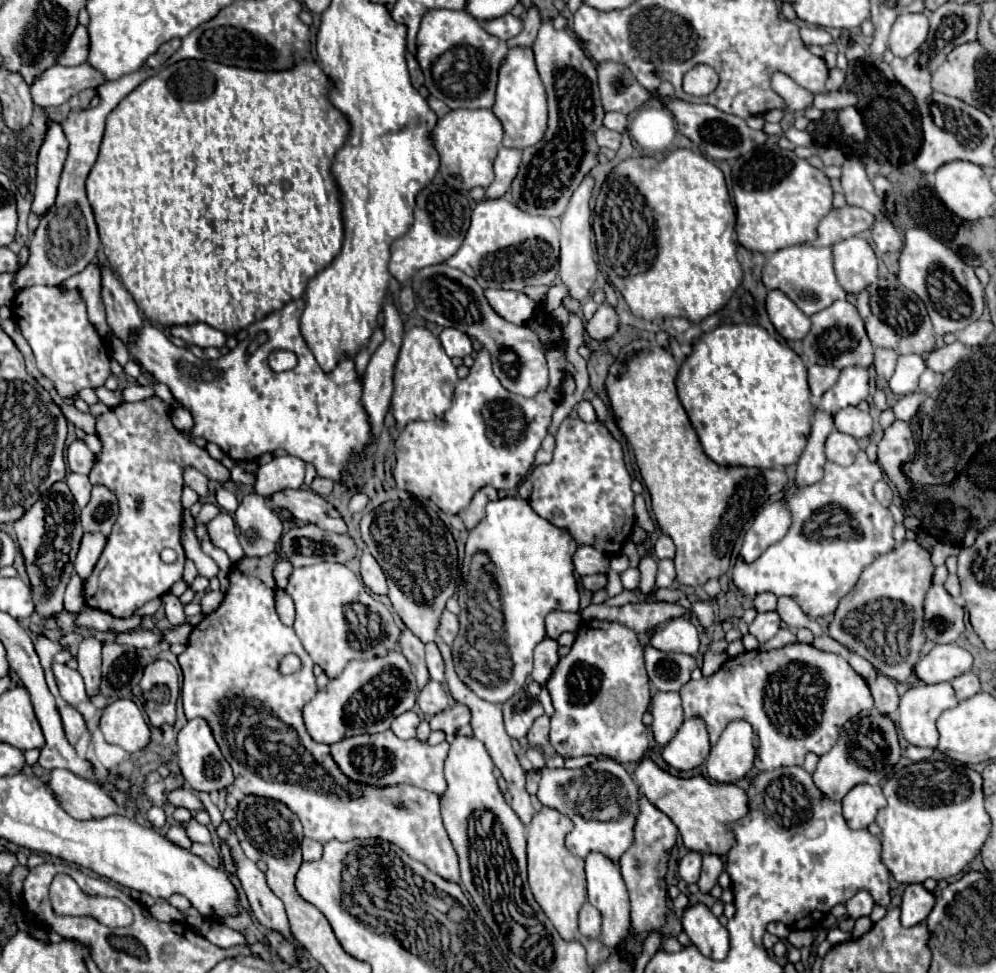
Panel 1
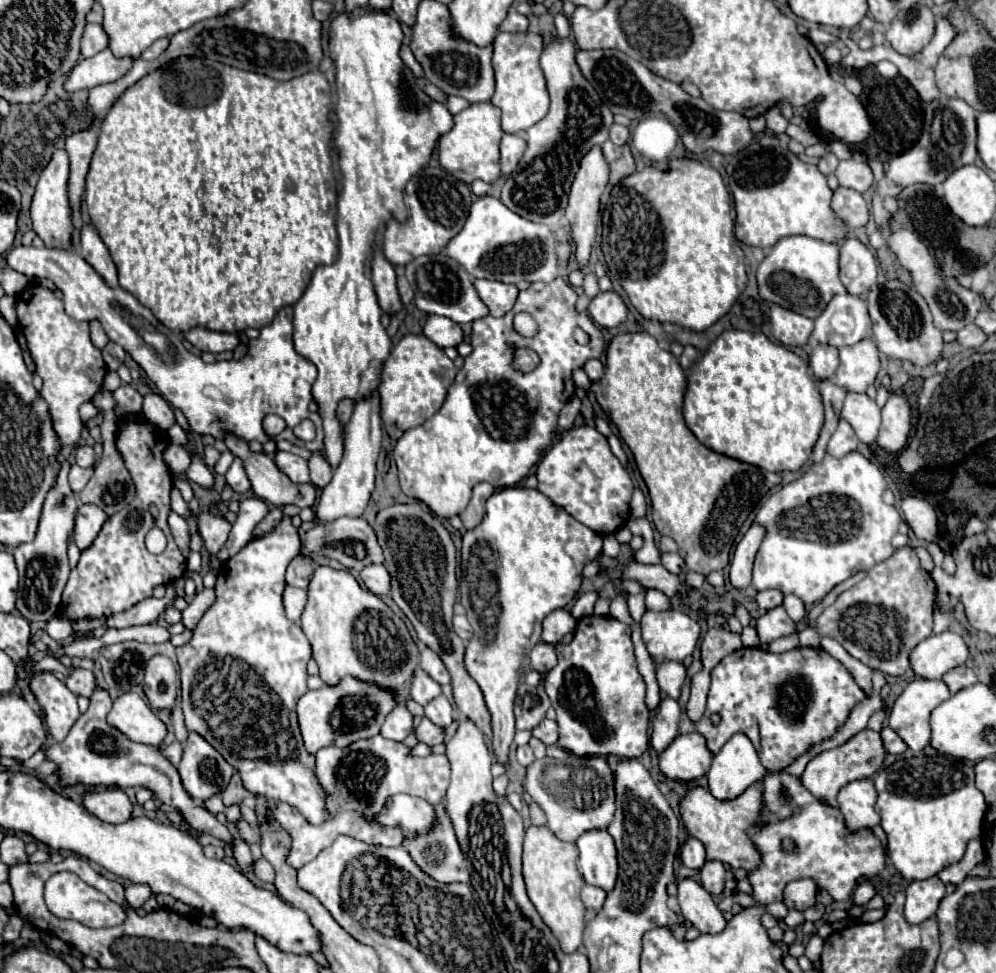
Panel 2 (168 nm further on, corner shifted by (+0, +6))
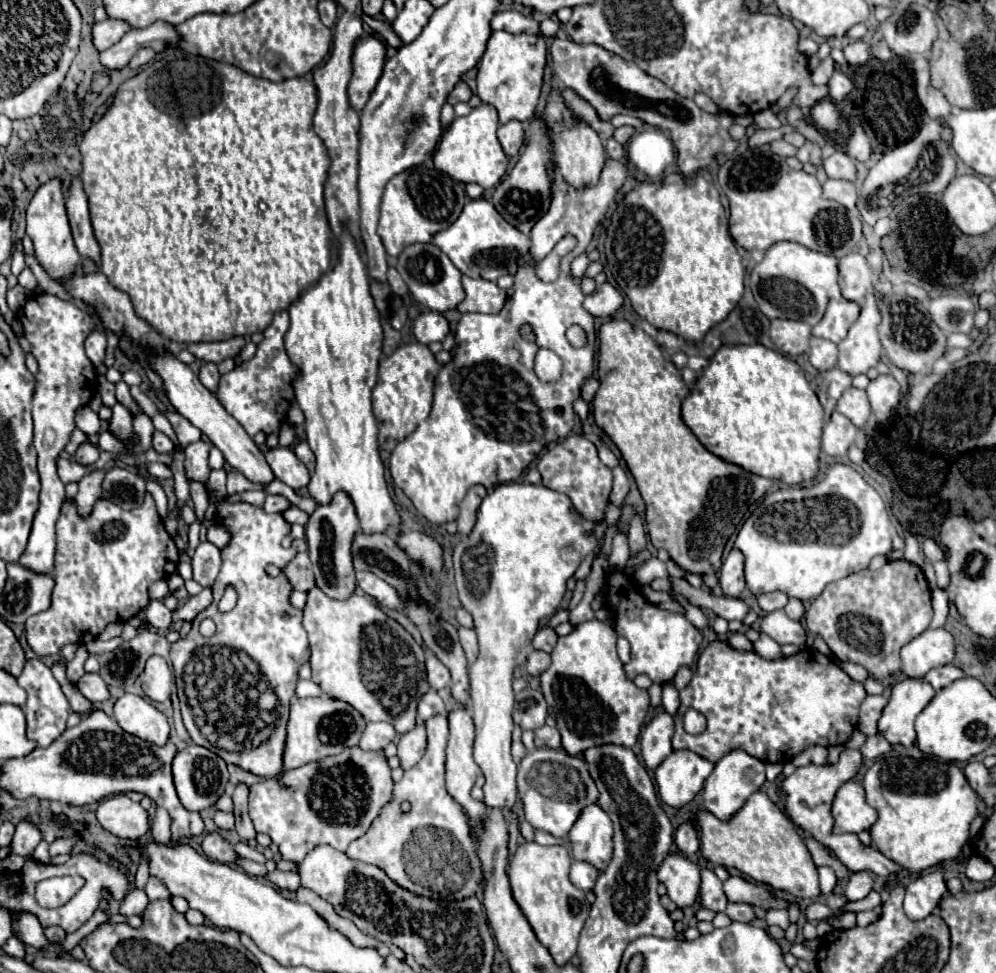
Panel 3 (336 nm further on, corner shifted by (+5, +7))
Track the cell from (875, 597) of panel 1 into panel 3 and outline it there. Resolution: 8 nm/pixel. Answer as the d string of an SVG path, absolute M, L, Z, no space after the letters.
M904 559L888 561L878 571L864 569L834 581L812 601L804 615L812 635L822 637L840 661L852 661L882 681L900 669L900 649L924 633L932 619L930 587L922 569Z

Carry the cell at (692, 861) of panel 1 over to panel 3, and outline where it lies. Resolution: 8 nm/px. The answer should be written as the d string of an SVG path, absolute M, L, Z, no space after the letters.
M692 823L680 825L678 831L676 831L676 837L674 837L674 843L678 845L682 855L692 857L700 849L700 839L698 839L698 833L696 833L694 825Z

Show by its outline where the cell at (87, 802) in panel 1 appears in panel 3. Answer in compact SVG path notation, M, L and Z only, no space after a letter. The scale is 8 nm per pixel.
M126 795L102 799L96 809L96 819L110 833L130 841L144 837L148 831L148 813Z

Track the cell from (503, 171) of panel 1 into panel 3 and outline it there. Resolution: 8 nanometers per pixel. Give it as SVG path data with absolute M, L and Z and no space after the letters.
M510 121L508 125L498 127L498 141L506 153L506 157L518 155L520 147L524 145L524 127L520 121Z

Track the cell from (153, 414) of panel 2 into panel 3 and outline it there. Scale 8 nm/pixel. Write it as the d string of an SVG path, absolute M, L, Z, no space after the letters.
M168 411L168 413L164 413L164 415L166 415L166 419L172 423L172 427L174 427L176 435L178 435L178 441L180 441L182 447L186 447L188 443L200 441L202 431L200 431L198 427L194 427L186 417L182 417L182 415L176 413L176 411Z

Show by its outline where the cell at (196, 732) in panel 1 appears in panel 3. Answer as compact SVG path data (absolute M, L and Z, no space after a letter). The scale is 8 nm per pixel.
M188 743L188 747L184 747L182 751L176 753L174 763L172 763L172 775L174 775L174 785L178 791L178 797L182 801L182 805L190 811L202 811L212 807L218 797L226 791L228 785L228 771L226 771L226 763L214 755L212 751Z

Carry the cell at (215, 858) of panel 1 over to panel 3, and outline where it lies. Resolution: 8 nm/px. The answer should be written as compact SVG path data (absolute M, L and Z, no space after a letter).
M208 833L202 841L202 849L204 855L212 861L220 861L220 863L234 863L236 861L236 853L232 849L232 845L228 841L224 841L218 833Z

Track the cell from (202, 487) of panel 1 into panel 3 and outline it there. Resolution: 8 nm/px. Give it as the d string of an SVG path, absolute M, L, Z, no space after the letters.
M160 431L154 433L154 439L152 439L152 447L156 453L172 453L174 451L174 443Z

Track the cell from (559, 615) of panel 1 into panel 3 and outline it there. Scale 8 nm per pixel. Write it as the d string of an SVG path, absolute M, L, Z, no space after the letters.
M544 625L542 629L538 629L536 637L532 639L532 645L534 645L534 649L540 649L540 651L546 651L546 653L550 653L550 651L554 649L554 645L556 645L556 639L558 639L556 631L554 631L552 627Z

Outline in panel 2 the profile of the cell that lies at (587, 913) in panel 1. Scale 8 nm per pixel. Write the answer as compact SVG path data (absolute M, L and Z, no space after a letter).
M585 884L585 886L581 888L581 900L583 900L583 904L585 904L587 908L599 910L599 908L603 906L603 902L605 902L605 896L607 896L607 892L601 890L599 886L589 886L589 884Z

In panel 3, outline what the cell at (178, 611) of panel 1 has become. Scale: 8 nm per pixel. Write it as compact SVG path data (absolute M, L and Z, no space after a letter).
M150 601L144 611L146 611L146 619L150 625L168 631L168 627L172 623L172 613L164 607L162 601Z

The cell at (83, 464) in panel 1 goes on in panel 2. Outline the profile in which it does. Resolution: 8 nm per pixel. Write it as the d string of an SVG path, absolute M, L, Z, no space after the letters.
M79 446L75 450L75 462L83 468L87 466L93 466L95 464L95 450L91 446Z

